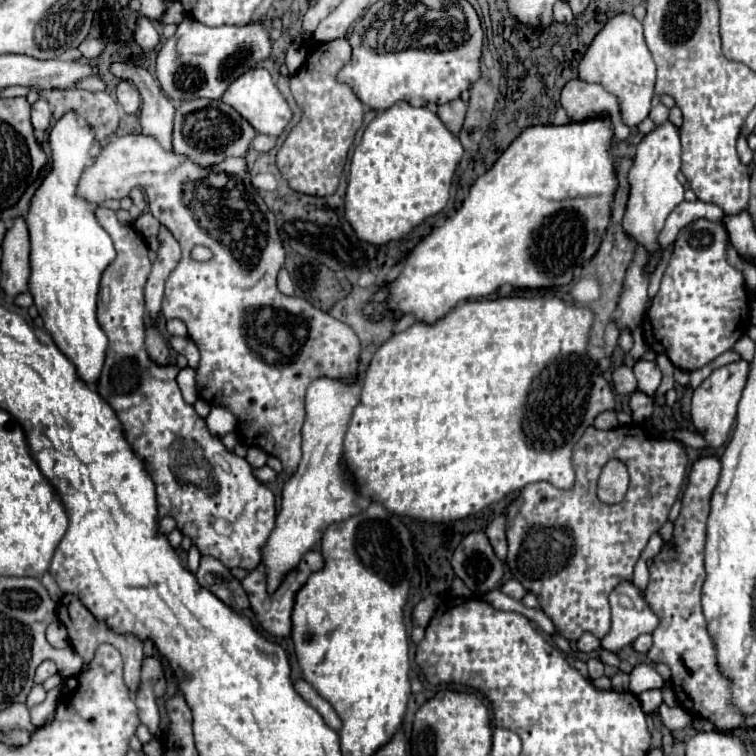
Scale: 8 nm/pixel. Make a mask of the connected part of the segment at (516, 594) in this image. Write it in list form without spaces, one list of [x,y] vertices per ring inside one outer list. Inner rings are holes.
[[[510,579],[510,581],[506,581],[504,585],[502,585],[502,591],[506,593],[506,595],[510,595],[512,599],[522,599],[524,595],[526,595],[526,589],[516,581],[516,579]]]

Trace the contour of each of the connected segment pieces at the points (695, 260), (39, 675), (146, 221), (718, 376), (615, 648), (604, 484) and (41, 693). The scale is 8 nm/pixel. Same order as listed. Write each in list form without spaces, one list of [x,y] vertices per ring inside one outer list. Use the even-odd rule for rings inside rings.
[[[698,219],[682,229],[674,241],[660,291],[644,315],[646,345],[654,353],[664,353],[682,371],[696,371],[714,361],[714,357],[732,349],[750,327],[746,281],[726,261],[726,243],[726,229],[708,219]]]
[[[44,661],[44,663],[36,669],[34,683],[44,683],[50,675],[56,675],[56,665],[54,665],[54,661]]]
[[[150,211],[142,213],[140,217],[136,217],[134,221],[134,229],[142,235],[142,237],[150,237],[150,235],[156,235],[158,233],[158,227],[160,227],[160,221],[152,217]]]
[[[740,359],[736,363],[730,363],[726,367],[716,369],[696,391],[694,391],[694,399],[692,399],[692,423],[696,427],[698,433],[704,435],[706,445],[708,447],[722,447],[728,437],[730,437],[730,429],[734,425],[736,419],[736,405],[740,401],[742,389],[746,385],[746,377],[748,377],[750,365]]]
[[[624,581],[610,593],[612,627],[602,639],[606,651],[618,653],[630,645],[638,635],[652,633],[658,627],[658,617],[644,601],[634,583]]]
[[[612,459],[604,465],[598,481],[598,497],[604,503],[620,503],[628,489],[628,471],[624,463]]]
[[[34,685],[34,687],[32,687],[32,691],[28,693],[26,705],[28,705],[28,707],[38,705],[38,703],[42,703],[44,699],[46,699],[46,691],[44,691],[44,687],[42,687],[42,685]]]

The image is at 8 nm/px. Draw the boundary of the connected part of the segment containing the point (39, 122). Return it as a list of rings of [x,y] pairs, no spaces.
[[[38,99],[38,103],[32,105],[32,125],[34,125],[34,129],[44,133],[44,131],[48,131],[50,121],[52,121],[50,103],[44,101],[44,99]]]

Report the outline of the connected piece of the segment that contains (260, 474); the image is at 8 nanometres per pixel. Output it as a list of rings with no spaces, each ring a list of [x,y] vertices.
[[[266,465],[261,468],[254,468],[253,474],[260,482],[263,483],[274,482],[277,478],[277,473]]]

